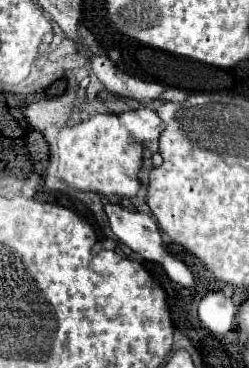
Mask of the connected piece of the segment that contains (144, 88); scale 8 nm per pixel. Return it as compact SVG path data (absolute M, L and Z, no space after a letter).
M90 56L90 68L106 86L108 92L122 98L126 96L138 102L148 102L148 100L160 100L162 94L166 92L166 86L162 84L146 82L118 70L106 56Z

